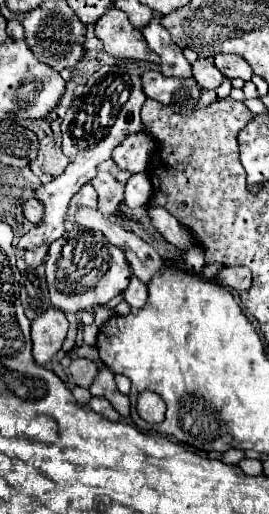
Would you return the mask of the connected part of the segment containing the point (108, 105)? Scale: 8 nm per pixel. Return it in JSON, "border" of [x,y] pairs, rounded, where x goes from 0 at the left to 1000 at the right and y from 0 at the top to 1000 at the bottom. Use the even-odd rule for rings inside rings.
{"border":[[[442,117],[428,128],[375,128],[316,163],[309,183],[271,195],[271,210],[249,214],[234,237],[227,237],[227,257],[234,257],[234,300],[257,307],[257,323],[242,335],[182,354],[152,358],[130,366],[130,389],[160,397],[160,424],[152,432],[108,447],[63,475],[63,498],[86,498],[100,518],[138,518],[160,514],[167,486],[175,479],[227,463],[234,447],[234,428],[257,405],[257,389],[271,385],[279,374],[323,354],[338,354],[361,342],[361,327],[375,315],[413,307],[420,284],[442,284],[457,268],[517,257],[546,257],[546,249],[524,241],[517,214],[539,198],[539,183],[524,183],[524,152],[517,152],[517,128],[487,117]]]}

